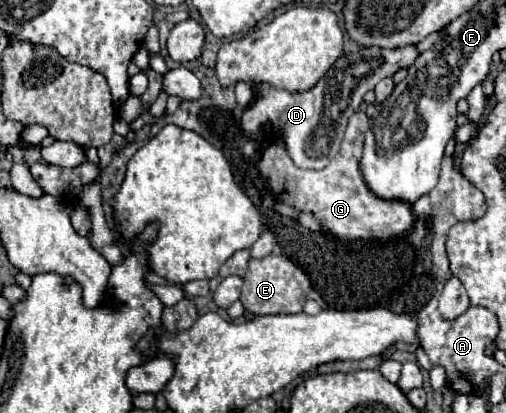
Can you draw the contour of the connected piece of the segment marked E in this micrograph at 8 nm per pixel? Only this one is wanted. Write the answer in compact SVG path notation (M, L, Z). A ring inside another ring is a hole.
M270 254L262 260L250 260L248 270L244 274L244 288L240 294L240 302L248 312L256 316L296 314L296 312L302 312L308 292L310 292L308 276L288 256Z

